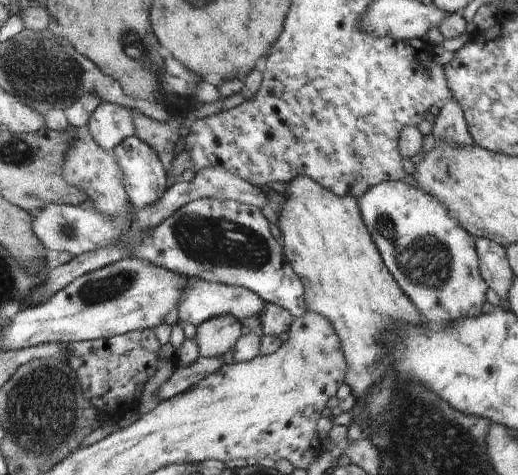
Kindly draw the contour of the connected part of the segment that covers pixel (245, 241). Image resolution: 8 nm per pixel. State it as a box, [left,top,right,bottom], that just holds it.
[133,198,308,318]

